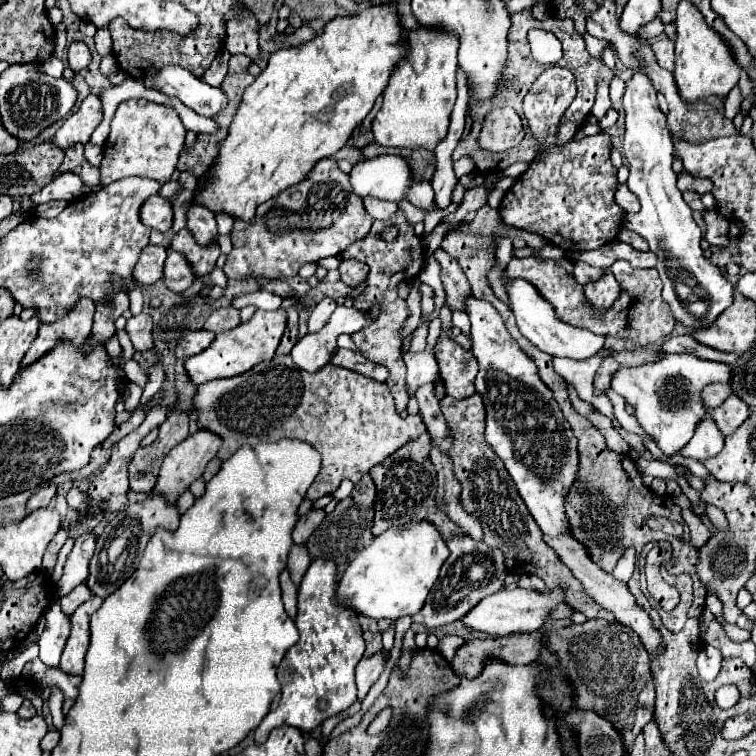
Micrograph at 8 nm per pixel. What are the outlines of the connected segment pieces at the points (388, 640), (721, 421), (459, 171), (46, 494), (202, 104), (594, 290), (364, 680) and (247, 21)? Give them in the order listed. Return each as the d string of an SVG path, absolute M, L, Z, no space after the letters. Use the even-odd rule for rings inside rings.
M395 621L392 622L391 627L382 633L383 651L387 659L390 658L390 652L393 648L395 637Z
M729 395L717 409L709 409L707 413L713 417L719 431L729 435L749 417L749 407L737 395Z
M463 157L453 163L456 177L459 179L463 175L471 173L475 170L473 160L469 157Z
M57 485L41 487L41 489L39 489L31 499L29 499L29 503L27 503L29 513L31 513L31 511L35 511L35 509L41 509L41 507L47 507L47 505L49 505L49 501L53 499L55 491L57 491Z
M165 65L157 69L155 75L143 79L143 85L167 97L177 97L183 105L205 117L213 117L227 105L227 97L219 87L207 85L177 65Z
M607 271L599 281L585 285L585 297L587 297L589 305L599 313L607 311L615 303L615 299L619 297L619 291L621 291L621 287L615 281L611 271Z
M381 653L373 657L363 657L361 663L357 665L357 701L361 703L373 683L379 679L381 671L385 669L385 659Z
M239 9L239 19L233 19L227 23L227 39L229 43L225 45L231 53L243 53L247 55L251 61L257 61L259 57L259 45L257 45L257 21L253 15L247 15L247 9Z

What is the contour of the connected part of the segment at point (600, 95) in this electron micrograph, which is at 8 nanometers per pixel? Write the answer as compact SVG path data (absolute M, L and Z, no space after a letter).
M599 81L597 83L597 95L595 95L595 105L593 105L593 109L591 109L591 115L593 117L597 117L597 119L601 119L603 117L603 113L611 107L611 101L609 101L609 89L607 87L603 87L603 81Z

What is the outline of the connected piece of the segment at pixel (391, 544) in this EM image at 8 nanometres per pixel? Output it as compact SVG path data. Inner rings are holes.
M429 521L387 529L349 563L337 583L335 601L341 607L375 621L415 615L423 607L429 589L437 581L437 573L447 555L449 549L445 541L441 539L439 531L429 525Z

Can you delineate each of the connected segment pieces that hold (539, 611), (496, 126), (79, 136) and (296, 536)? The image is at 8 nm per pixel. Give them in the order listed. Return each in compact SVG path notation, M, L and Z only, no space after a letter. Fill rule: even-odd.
M519 587L513 591L501 589L489 597L485 597L481 603L477 603L461 619L461 623L471 631L483 631L493 637L503 637L503 635L511 635L511 633L533 633L549 619L549 611L559 603L563 603L561 597L557 597L555 593L549 593L549 591L537 593L537 591L529 591L529 589L519 589Z
M513 107L491 109L485 115L483 129L479 133L479 149L499 153L519 145L523 137L525 129L521 117L515 113Z
M91 93L79 109L65 119L61 129L51 137L51 143L63 151L75 143L87 143L95 127L101 123L101 115L101 101Z
M323 509L309 511L307 515L303 515L303 517L297 521L295 529L293 529L293 543L295 543L295 545L303 545L303 543L307 541L307 537L313 533L313 529L321 523L323 517L325 517Z

